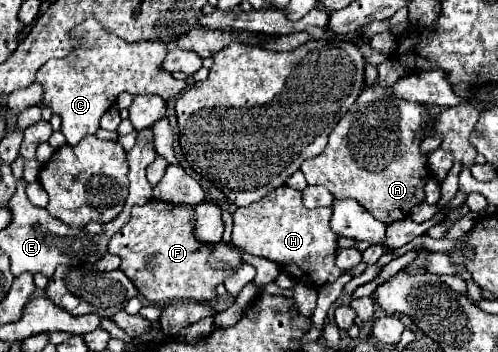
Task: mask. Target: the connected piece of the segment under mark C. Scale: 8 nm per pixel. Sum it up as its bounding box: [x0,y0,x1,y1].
[34,19,186,145]

